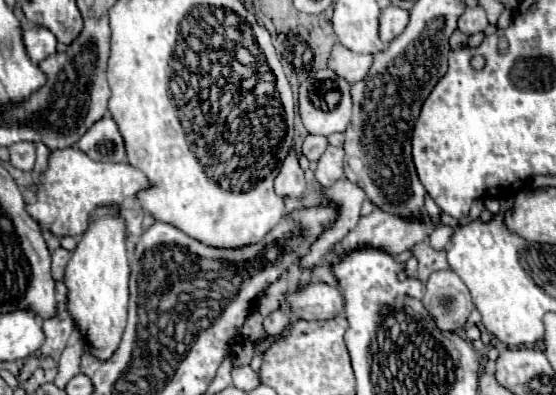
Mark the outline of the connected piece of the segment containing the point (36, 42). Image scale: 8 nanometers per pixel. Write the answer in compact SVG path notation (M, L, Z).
M31 27L31 29L23 31L23 45L33 63L39 63L41 59L45 59L57 51L55 35L45 27Z

